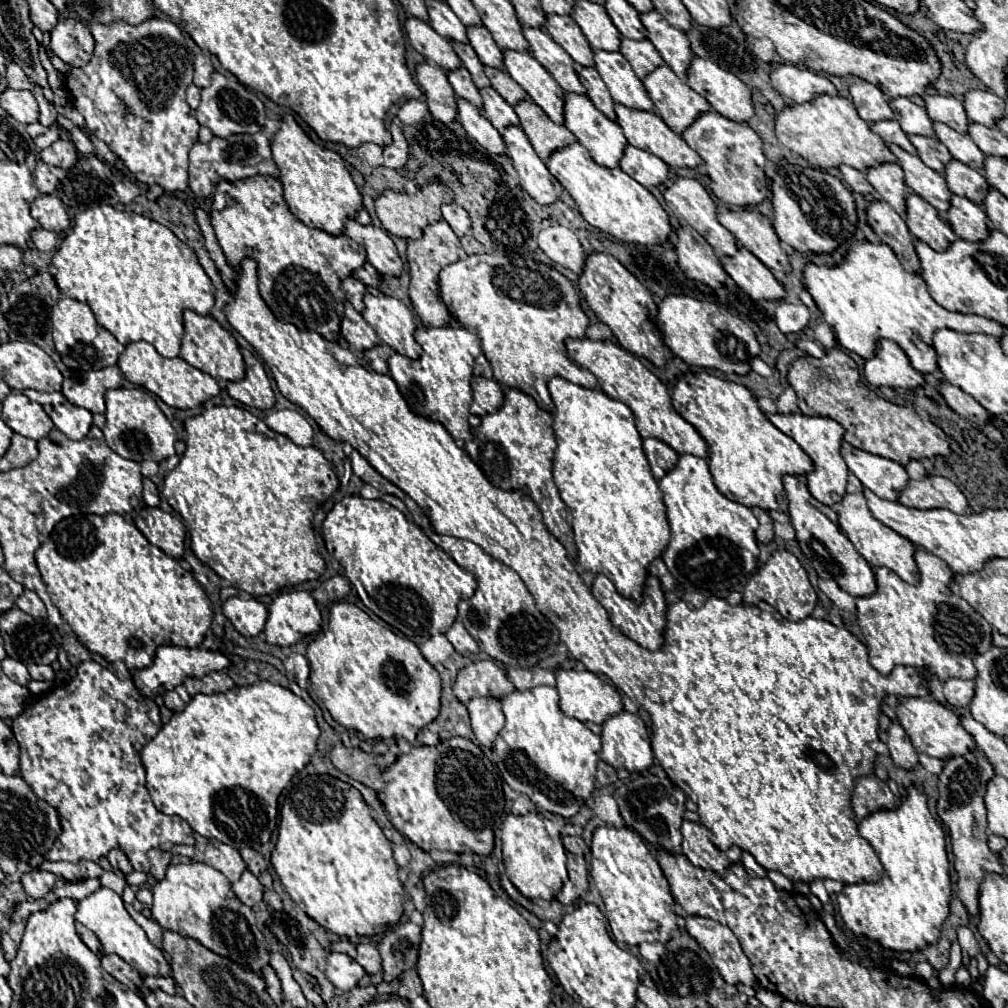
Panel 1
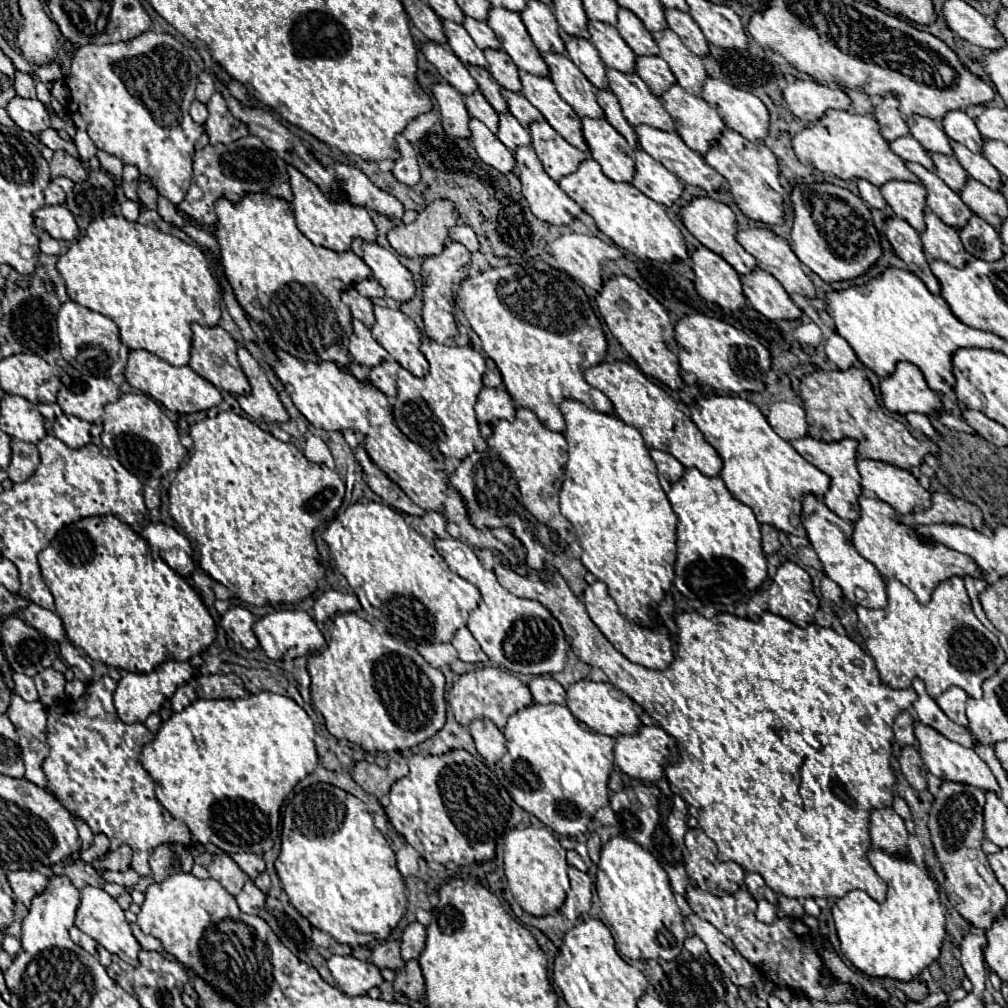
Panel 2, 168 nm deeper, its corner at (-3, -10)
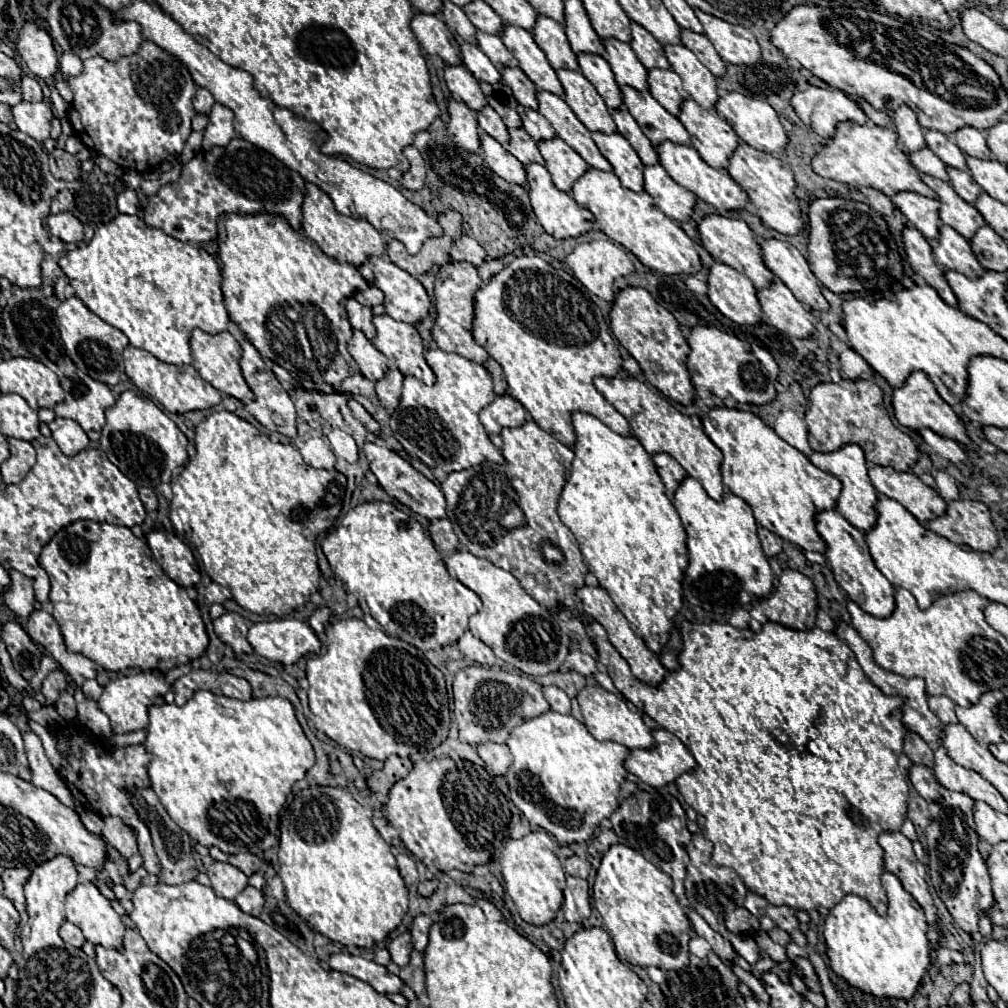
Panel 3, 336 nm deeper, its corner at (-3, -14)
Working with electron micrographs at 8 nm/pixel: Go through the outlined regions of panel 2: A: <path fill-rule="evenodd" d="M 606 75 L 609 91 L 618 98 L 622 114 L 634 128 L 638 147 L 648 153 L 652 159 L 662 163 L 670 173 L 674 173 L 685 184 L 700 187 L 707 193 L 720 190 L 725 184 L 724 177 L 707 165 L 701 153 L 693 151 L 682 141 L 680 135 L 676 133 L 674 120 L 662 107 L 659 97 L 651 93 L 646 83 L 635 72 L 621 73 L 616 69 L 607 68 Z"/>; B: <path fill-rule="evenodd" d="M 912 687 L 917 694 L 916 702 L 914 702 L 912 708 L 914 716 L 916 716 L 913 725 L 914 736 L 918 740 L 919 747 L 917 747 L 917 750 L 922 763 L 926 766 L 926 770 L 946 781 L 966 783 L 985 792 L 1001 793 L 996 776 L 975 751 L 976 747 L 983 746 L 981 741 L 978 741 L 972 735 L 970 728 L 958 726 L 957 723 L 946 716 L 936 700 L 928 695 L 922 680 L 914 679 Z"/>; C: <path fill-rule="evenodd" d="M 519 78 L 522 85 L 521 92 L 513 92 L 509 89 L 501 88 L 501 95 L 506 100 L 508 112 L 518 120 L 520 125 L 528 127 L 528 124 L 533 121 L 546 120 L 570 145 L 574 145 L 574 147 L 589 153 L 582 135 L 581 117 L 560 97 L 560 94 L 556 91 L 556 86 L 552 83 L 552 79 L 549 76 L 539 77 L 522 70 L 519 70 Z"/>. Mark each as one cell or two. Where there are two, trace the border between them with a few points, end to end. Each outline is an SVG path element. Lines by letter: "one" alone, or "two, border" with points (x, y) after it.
A: two, border (633, 126), (647, 124), (662, 130), (674, 130)
B: two, border (916, 719), (933, 727), (950, 740), (974, 750)
C: two, border (521, 92), (542, 115), (543, 119)

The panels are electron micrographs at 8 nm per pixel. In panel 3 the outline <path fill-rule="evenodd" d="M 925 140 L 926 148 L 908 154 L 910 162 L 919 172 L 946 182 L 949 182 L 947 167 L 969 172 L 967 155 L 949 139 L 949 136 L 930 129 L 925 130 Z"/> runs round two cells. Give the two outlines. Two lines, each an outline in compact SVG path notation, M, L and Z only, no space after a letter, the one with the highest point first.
M930 129L925 130L925 140L928 149L934 152L947 167L955 167L955 169L969 172L966 161L967 155L949 139L949 136Z
M928 146L920 149L920 151L909 153L908 158L910 158L910 162L919 172L949 182L947 166L934 152L928 149Z

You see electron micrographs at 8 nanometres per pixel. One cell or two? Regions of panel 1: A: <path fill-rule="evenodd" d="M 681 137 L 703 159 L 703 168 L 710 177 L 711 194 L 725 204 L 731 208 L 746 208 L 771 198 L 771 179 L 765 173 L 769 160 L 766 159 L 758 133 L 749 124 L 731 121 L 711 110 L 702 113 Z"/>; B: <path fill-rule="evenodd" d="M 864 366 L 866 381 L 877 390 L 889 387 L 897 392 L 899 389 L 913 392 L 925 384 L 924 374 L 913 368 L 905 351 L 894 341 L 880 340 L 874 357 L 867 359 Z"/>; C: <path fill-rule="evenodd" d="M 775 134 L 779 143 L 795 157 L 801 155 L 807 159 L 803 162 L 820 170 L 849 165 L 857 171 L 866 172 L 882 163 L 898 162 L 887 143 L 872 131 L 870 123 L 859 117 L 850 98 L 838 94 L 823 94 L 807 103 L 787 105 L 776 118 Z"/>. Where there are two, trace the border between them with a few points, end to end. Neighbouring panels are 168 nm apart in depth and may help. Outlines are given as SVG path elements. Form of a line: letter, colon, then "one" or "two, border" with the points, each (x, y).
A: one
B: one
C: one

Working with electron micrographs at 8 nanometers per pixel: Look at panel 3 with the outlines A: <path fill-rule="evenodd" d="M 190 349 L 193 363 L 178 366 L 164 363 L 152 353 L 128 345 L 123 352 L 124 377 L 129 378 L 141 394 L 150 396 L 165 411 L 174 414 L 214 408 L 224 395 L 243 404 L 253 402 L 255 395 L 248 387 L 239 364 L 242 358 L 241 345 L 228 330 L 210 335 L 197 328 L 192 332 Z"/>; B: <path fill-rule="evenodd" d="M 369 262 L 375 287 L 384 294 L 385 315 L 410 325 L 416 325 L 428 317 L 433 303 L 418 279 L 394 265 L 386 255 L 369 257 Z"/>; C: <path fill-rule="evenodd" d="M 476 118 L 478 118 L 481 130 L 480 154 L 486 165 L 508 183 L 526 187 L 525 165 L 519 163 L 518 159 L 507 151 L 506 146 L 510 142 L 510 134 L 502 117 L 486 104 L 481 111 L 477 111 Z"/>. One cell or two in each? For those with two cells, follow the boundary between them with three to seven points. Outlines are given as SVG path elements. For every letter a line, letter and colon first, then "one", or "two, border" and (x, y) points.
A: two, border (191, 364), (205, 380), (223, 395)
B: one
C: two, border (481, 131), (484, 131), (505, 147)

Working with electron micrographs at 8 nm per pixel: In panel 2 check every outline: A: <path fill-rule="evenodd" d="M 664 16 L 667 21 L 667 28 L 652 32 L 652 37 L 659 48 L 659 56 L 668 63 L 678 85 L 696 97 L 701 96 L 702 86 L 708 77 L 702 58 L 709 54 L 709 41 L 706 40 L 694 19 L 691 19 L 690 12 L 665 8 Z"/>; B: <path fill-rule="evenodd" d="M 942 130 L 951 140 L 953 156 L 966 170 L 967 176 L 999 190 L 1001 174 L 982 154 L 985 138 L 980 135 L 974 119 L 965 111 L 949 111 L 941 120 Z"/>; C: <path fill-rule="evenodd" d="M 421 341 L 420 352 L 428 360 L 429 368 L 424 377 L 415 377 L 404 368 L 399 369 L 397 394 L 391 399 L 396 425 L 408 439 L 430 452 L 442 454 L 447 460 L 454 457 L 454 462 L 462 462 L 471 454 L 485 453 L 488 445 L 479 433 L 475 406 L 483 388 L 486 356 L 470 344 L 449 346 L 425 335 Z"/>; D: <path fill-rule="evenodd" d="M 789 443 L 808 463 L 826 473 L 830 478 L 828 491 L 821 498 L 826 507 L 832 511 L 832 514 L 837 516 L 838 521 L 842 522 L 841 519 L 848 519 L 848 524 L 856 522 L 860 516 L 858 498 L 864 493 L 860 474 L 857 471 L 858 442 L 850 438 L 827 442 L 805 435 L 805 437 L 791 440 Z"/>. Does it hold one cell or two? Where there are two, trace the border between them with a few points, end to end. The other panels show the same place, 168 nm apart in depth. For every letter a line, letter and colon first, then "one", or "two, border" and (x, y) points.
A: two, border (667, 28), (684, 43), (701, 58)
B: two, border (951, 141), (956, 140), (974, 152), (981, 153)
C: one
D: one

